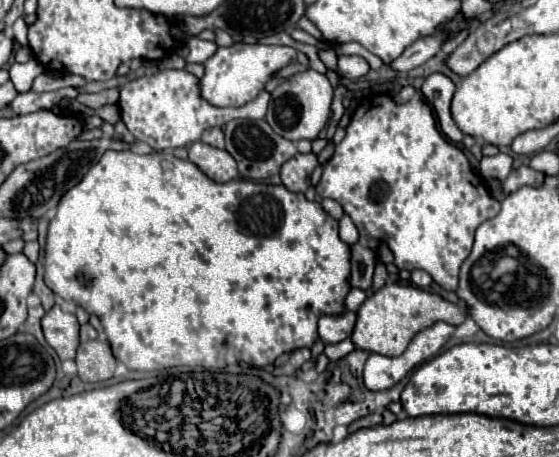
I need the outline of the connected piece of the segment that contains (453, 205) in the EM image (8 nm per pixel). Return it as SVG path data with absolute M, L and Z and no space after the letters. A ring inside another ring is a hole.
M376 95L370 99L368 111L364 113L360 99L348 123L346 137L336 145L332 159L324 165L316 193L320 197L338 201L344 213L354 221L360 239L358 243L350 245L352 273L348 283L350 287L358 287L366 293L370 293L372 289L372 273L378 261L378 239L382 239L390 247L398 269L424 269L440 287L454 291L458 287L458 267L462 265L466 255L470 255L476 227L486 219L492 219L500 211L500 203L490 197L484 181L476 173L472 173L466 155L440 135L430 107L420 97L398 105L388 95ZM360 263L366 265L364 275L360 275L358 271Z

